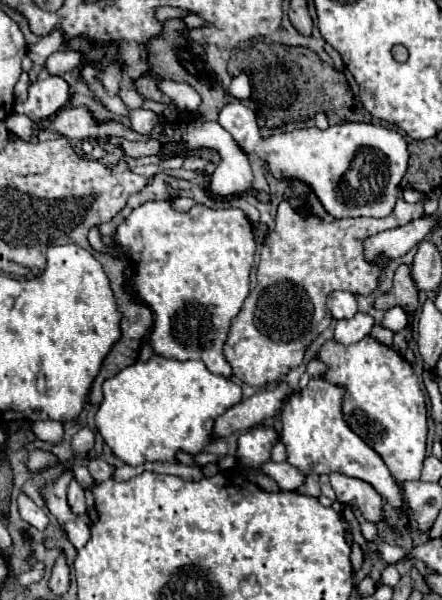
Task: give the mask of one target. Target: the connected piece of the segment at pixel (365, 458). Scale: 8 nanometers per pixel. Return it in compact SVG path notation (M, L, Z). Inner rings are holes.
M322 374L310 378L308 386L298 392L298 396L290 396L286 406L282 408L282 442L288 450L288 462L296 468L300 468L304 474L316 472L316 474L330 474L330 472L342 472L352 478L366 480L372 484L382 498L386 498L394 508L402 506L400 488L392 480L386 464L382 458L350 430L348 422L342 418L342 398L346 394L344 386L334 386L332 382L326 382Z

